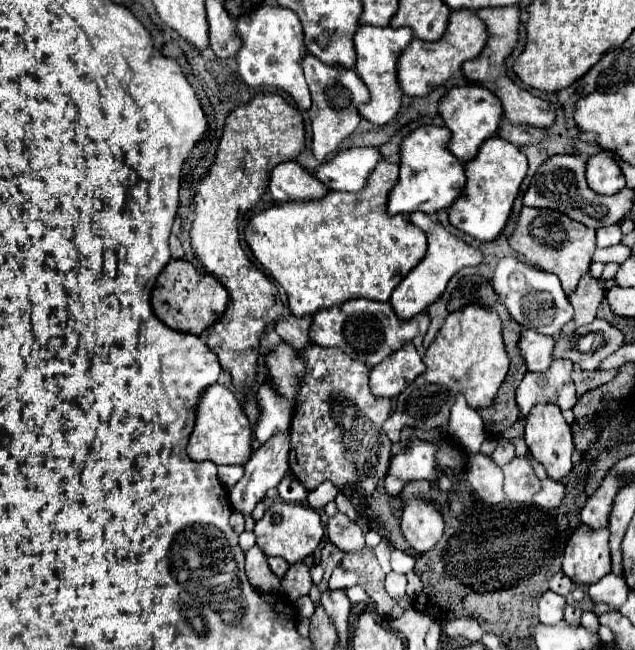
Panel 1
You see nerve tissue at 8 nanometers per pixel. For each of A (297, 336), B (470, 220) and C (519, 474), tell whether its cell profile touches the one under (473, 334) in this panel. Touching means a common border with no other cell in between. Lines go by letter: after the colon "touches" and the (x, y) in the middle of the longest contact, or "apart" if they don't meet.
A: apart
B: apart
C: apart

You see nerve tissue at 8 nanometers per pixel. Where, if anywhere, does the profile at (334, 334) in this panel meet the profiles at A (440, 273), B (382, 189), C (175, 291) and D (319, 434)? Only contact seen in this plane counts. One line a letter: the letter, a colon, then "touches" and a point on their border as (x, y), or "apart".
A: touches (397, 317)
B: touches (347, 301)
C: apart
D: touches (344, 353)

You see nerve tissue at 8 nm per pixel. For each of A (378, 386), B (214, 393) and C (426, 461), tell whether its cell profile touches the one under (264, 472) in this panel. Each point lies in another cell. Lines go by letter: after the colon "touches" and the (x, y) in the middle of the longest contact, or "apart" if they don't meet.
A: apart
B: touches (249, 456)
C: apart

